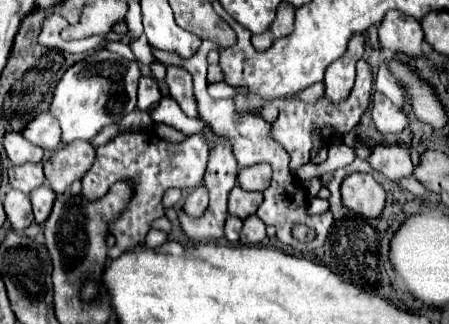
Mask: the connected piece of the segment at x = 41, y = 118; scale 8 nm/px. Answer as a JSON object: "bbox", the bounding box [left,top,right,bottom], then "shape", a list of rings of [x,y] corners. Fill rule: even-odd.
{"bbox":[24,113,62,151],"shape":[[[38,113],[28,123],[28,129],[24,129],[24,137],[34,145],[42,147],[44,151],[56,151],[62,143],[60,135],[62,135],[60,125],[50,113]]]}

